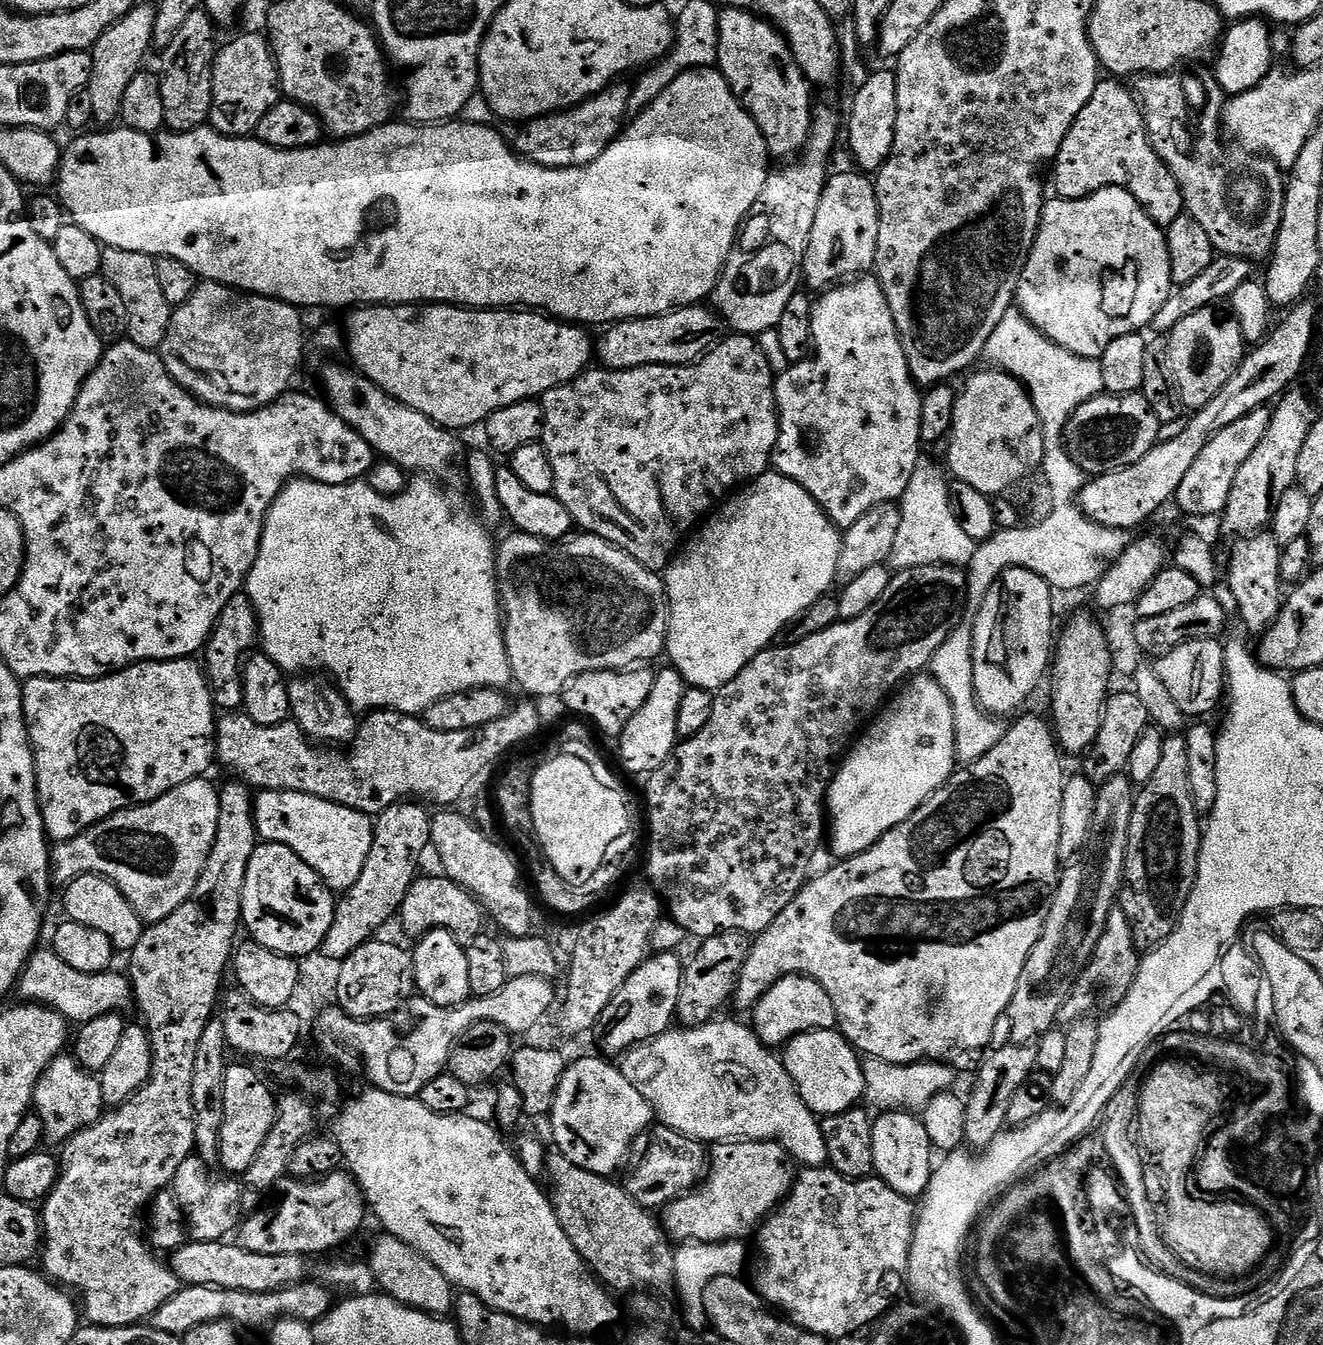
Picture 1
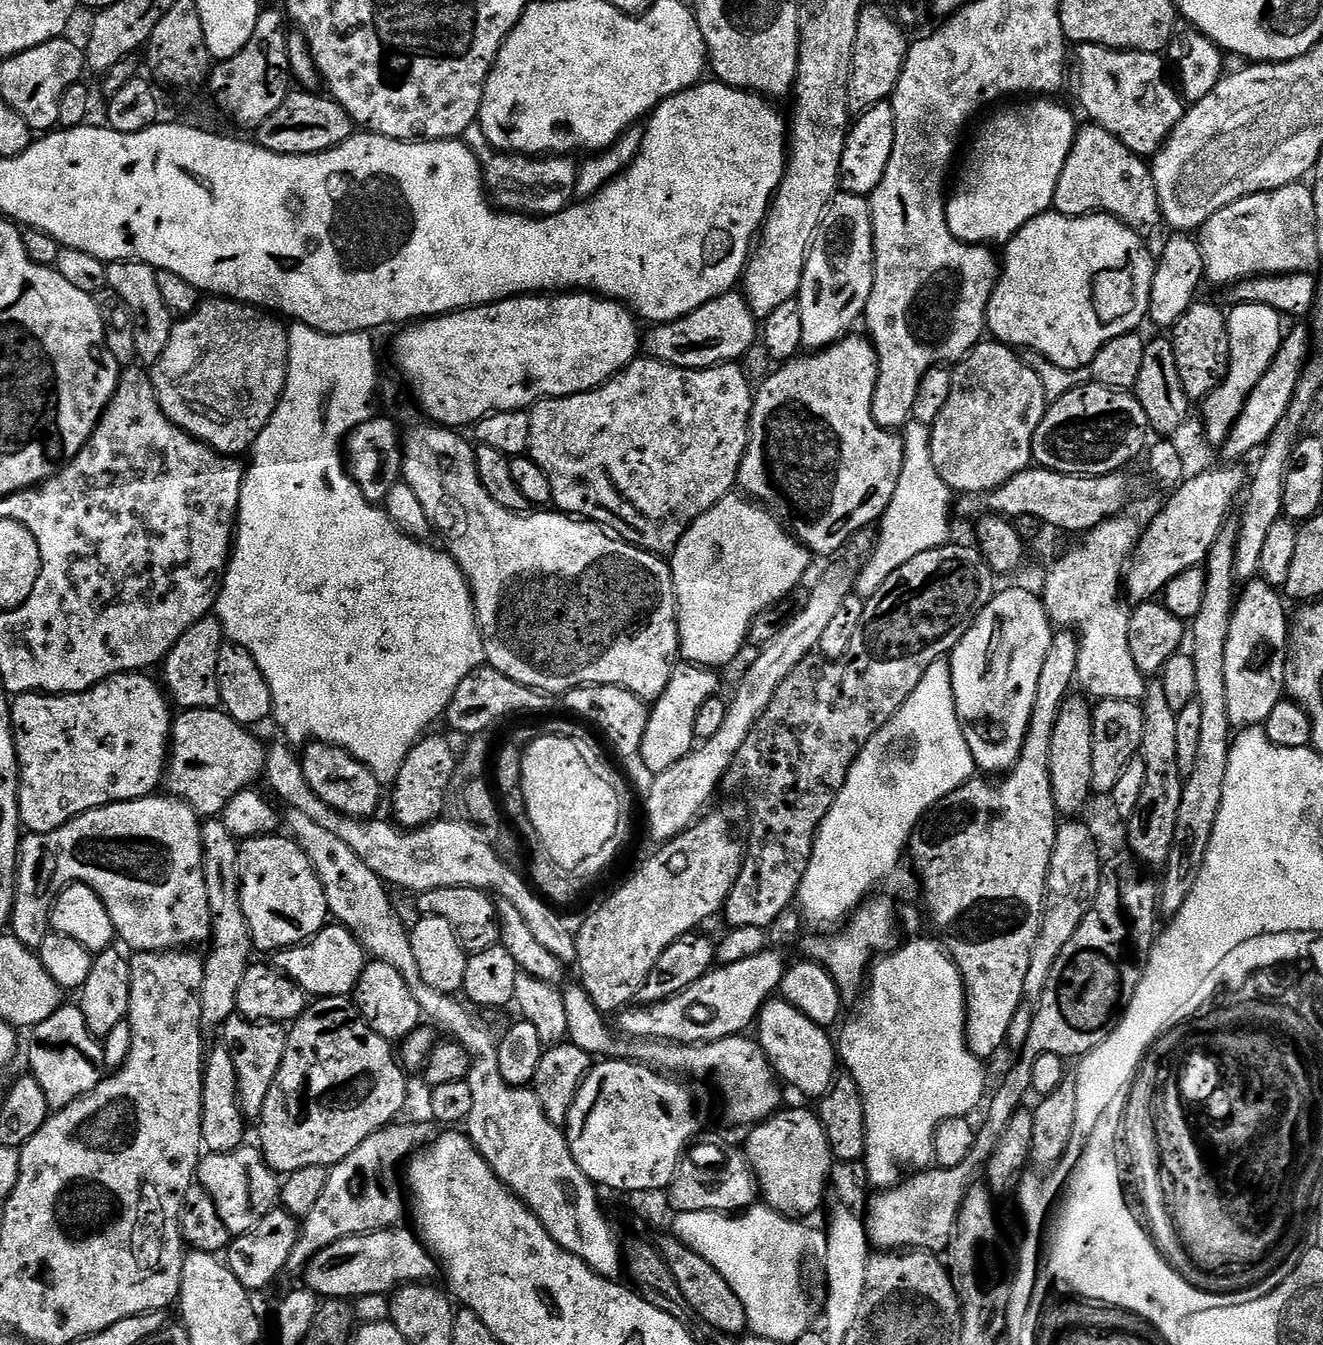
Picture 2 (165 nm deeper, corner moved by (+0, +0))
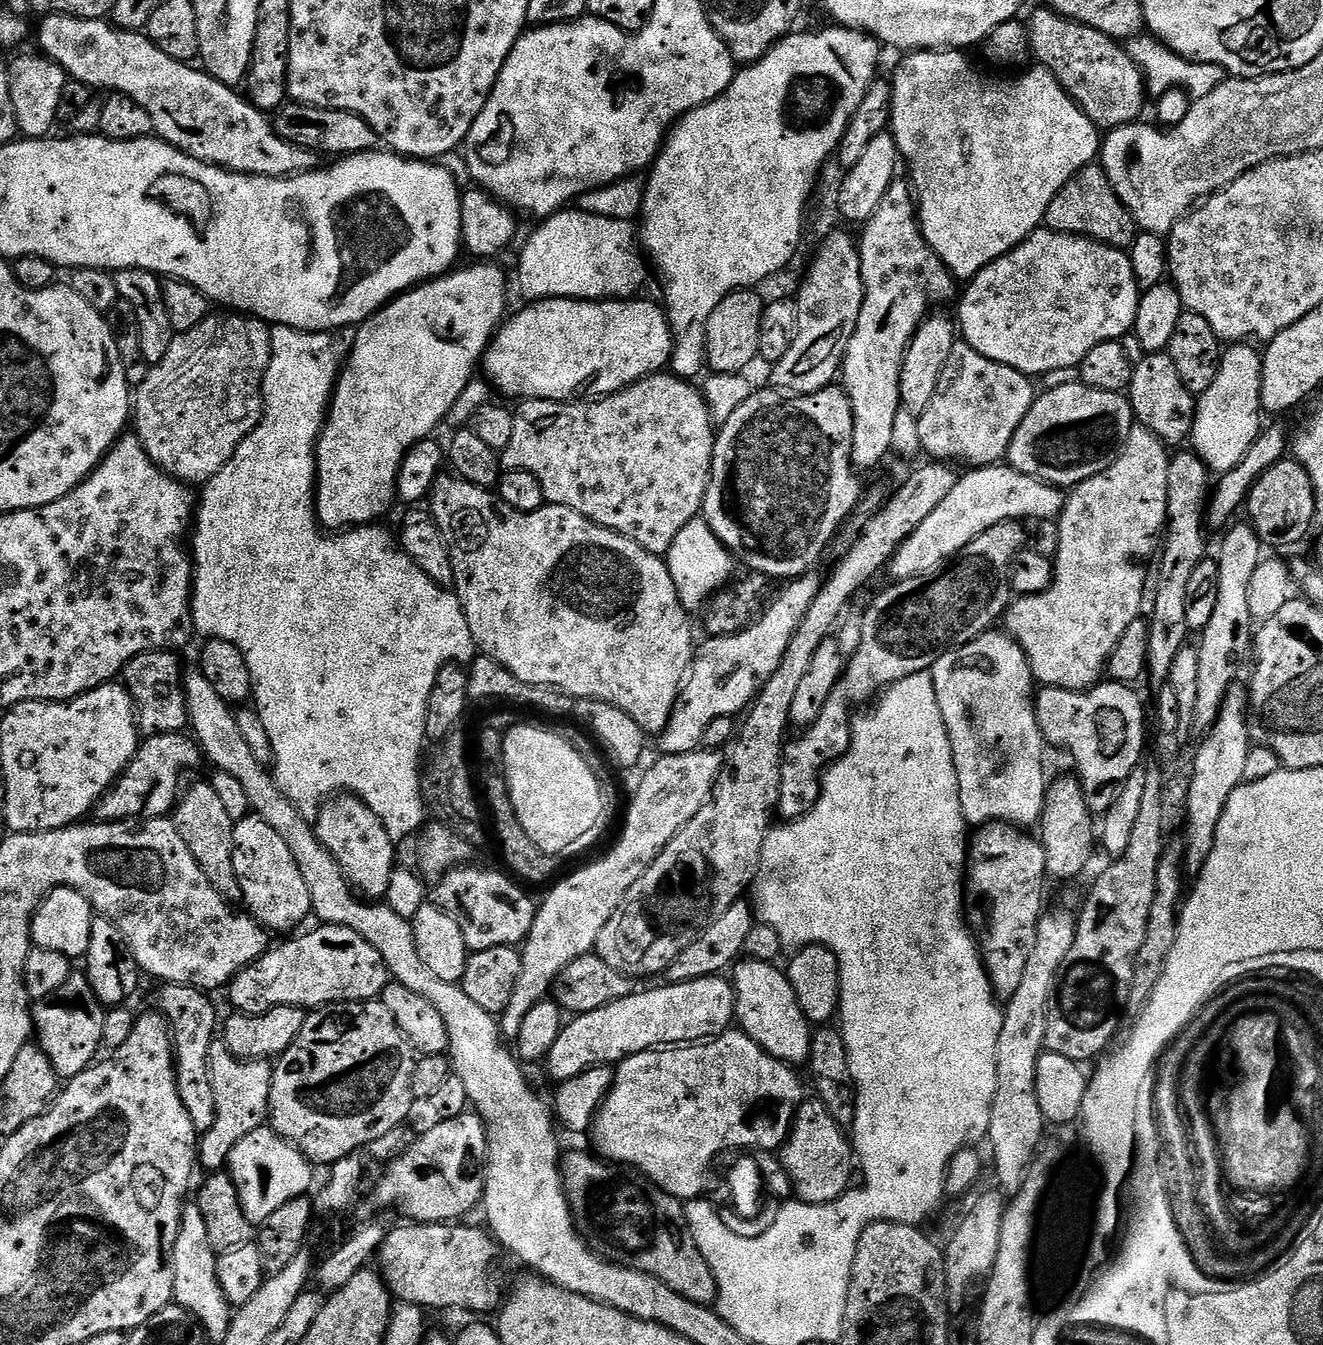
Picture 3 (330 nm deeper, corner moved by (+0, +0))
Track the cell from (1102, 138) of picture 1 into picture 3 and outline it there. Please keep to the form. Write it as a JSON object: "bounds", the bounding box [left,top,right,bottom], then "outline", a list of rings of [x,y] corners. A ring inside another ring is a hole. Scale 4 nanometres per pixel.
{"bounds":[1044,163,1138,249],"outline":[[[1099,163],[1086,165],[1078,175],[1070,178],[1066,186],[1050,202],[1044,215],[1044,224],[1053,232],[1066,232],[1070,236],[1086,236],[1111,248],[1131,249],[1136,241],[1138,229],[1136,220],[1127,206],[1120,201],[1110,178],[1106,178]]]}

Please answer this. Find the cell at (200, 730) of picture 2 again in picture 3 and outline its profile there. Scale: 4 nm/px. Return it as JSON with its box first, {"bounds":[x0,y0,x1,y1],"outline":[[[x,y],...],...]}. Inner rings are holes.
{"bounds":[94,732,202,821],"outline":[[[171,732],[161,736],[141,739],[134,758],[116,783],[100,797],[94,809],[97,821],[109,820],[158,820],[175,809],[181,795],[180,779],[184,772],[196,768],[202,760],[202,749],[191,735]]]}

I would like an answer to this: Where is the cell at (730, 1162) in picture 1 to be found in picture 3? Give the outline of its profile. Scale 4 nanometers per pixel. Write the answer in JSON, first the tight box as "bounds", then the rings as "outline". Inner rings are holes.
{"bounds":[779,1098,854,1205],"outline":[[[819,1098],[805,1099],[796,1112],[792,1131],[782,1145],[779,1153],[786,1174],[790,1174],[794,1192],[805,1205],[832,1204],[839,1196],[849,1191],[854,1168],[854,1148],[845,1129],[826,1110]]]}

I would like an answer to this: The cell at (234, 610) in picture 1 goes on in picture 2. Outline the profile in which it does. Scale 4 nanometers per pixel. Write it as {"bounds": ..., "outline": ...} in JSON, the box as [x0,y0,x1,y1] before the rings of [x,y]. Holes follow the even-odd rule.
{"bounds":[163,614,226,709],"outline":[[[215,614],[204,616],[170,650],[163,660],[163,687],[177,709],[186,708],[220,708],[220,683],[218,682],[218,654],[226,643],[224,627]],[[177,704],[177,705],[176,705]]]}

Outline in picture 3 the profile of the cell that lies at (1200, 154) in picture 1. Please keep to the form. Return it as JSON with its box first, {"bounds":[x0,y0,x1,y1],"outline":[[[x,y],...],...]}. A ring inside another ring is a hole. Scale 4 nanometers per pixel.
{"bounds":[1026,6,1146,130],"outline":[[[1041,6],[1029,20],[1026,31],[1031,53],[1054,74],[1073,102],[1092,119],[1100,130],[1134,124],[1144,112],[1146,85],[1140,67],[1130,58],[1123,43],[1085,24],[1067,20],[1047,6]]]}

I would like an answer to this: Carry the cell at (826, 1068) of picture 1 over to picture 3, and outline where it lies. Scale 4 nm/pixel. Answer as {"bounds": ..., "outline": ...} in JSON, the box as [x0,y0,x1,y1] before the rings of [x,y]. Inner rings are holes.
{"bounds":[730,959,813,1066],"outline":[[[741,959],[735,965],[736,973],[730,976],[732,989],[736,992],[736,1014],[735,1019],[739,1027],[748,1033],[748,1037],[762,1050],[769,1052],[774,1058],[783,1060],[786,1064],[800,1066],[812,1055],[812,1033],[813,1025],[806,1018],[802,1006],[798,1006],[798,998],[794,994],[794,986],[790,986],[787,971],[776,969],[775,963],[767,960]]]}

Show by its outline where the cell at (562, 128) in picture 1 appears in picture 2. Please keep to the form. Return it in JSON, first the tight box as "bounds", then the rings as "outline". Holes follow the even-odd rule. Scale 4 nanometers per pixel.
{"bounds":[483,154,578,216],"outline":[[[492,154],[483,165],[484,187],[488,199],[497,209],[518,212],[526,216],[553,216],[569,207],[576,196],[578,164],[568,154],[517,156]]]}

